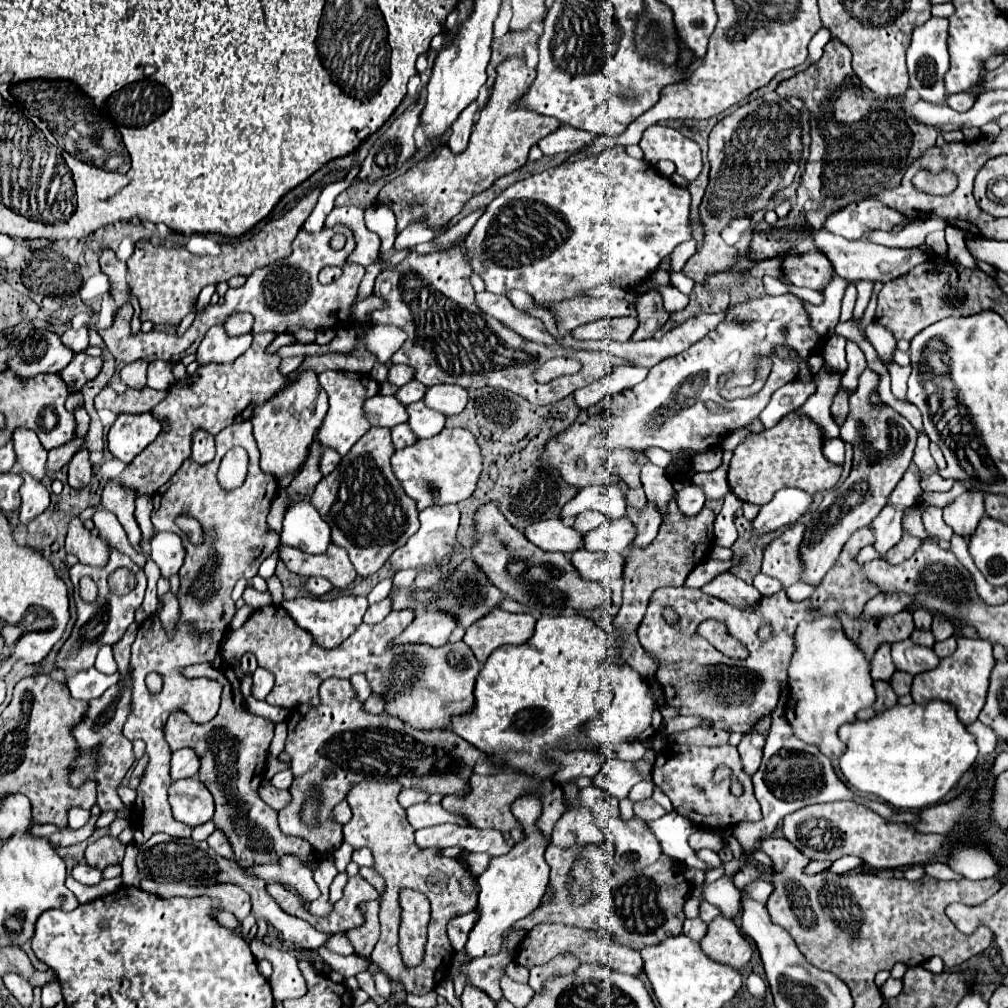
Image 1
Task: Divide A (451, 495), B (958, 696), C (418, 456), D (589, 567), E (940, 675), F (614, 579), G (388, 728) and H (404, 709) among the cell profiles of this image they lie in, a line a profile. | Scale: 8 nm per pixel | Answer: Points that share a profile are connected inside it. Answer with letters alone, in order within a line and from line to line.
A C
B E
D F
G
H

